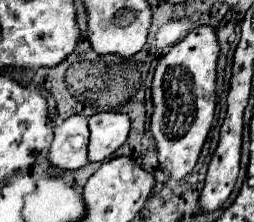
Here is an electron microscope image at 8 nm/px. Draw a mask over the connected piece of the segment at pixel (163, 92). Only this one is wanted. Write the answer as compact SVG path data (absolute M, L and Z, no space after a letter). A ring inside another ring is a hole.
M203 24L193 28L157 64L151 88L153 90L151 134L157 140L159 168L163 168L163 172L169 178L181 180L195 168L201 148L207 140L207 134L213 126L219 52L221 48L215 28Z

